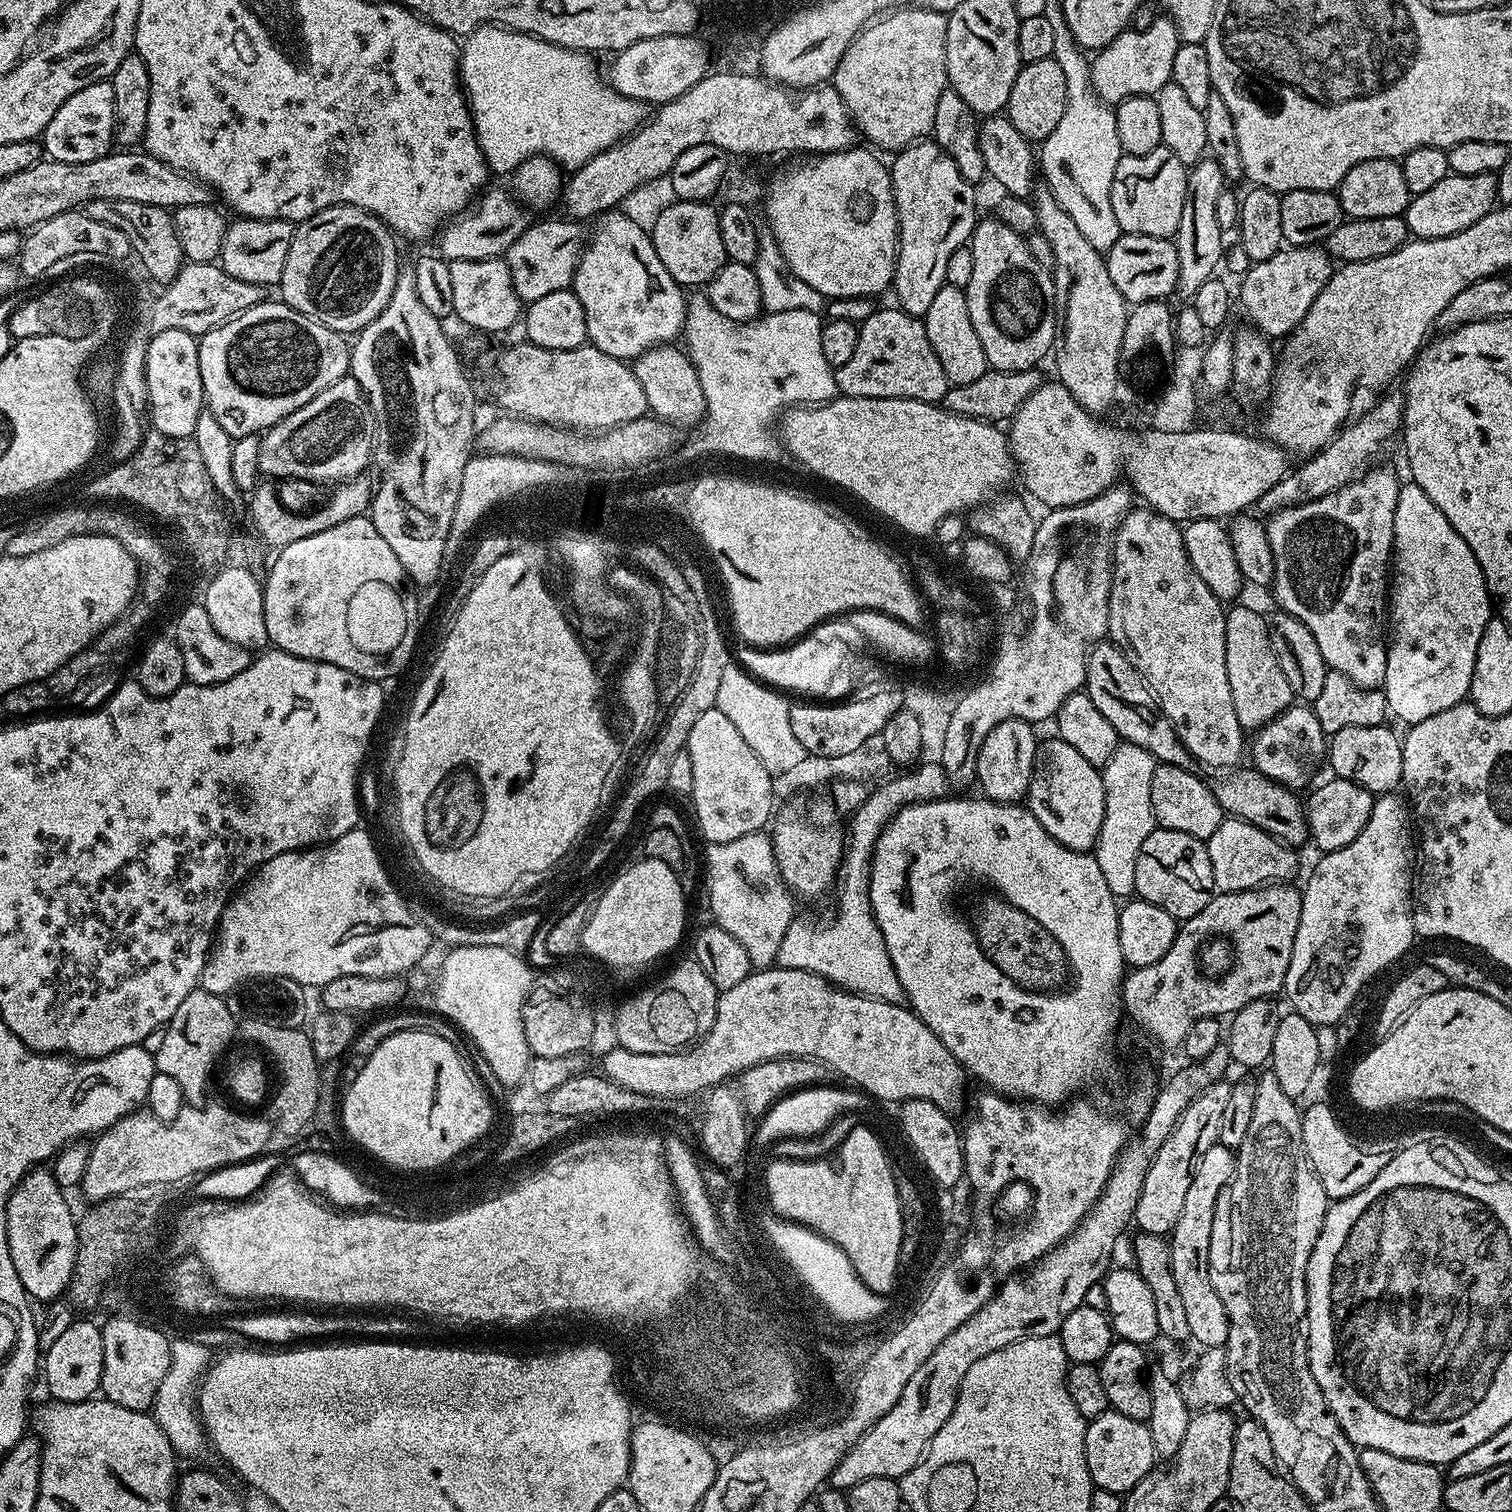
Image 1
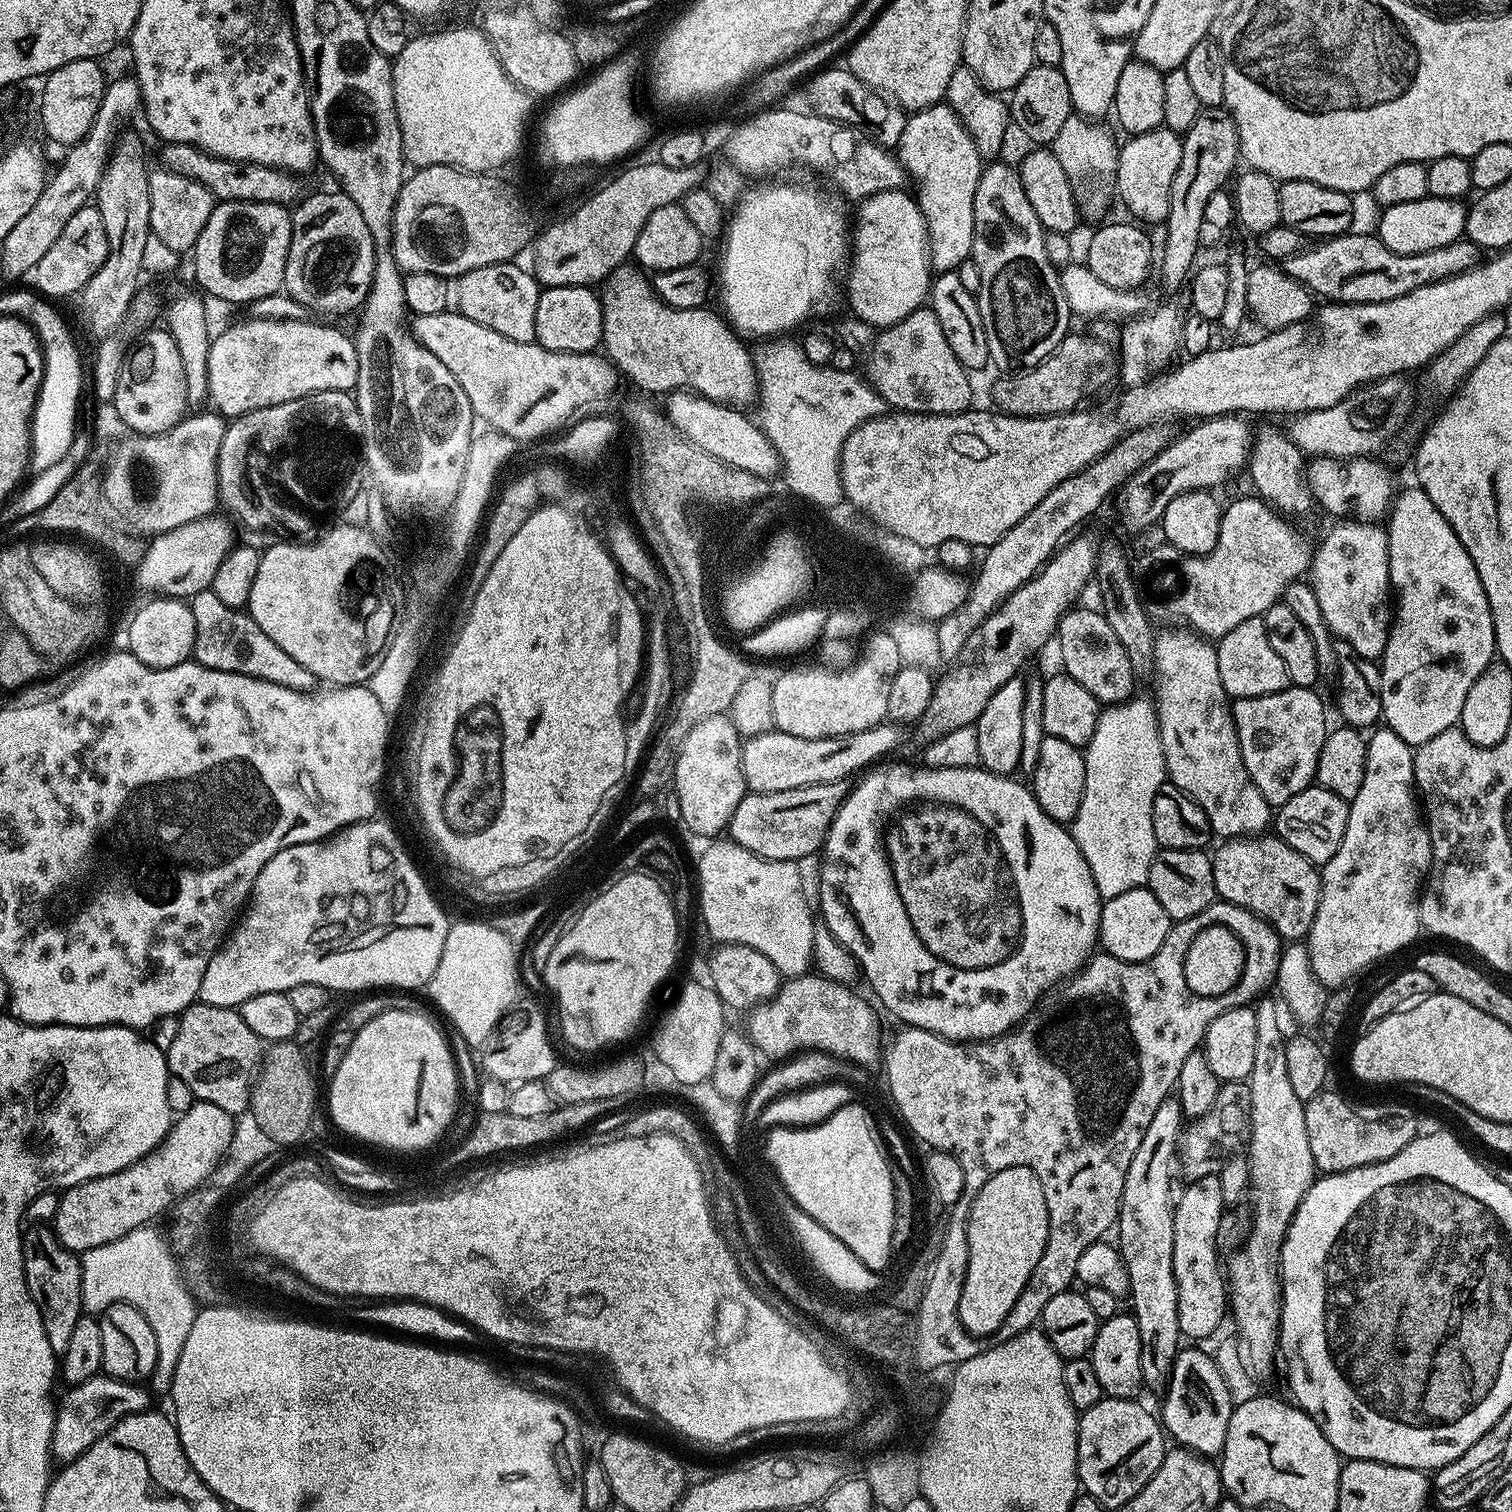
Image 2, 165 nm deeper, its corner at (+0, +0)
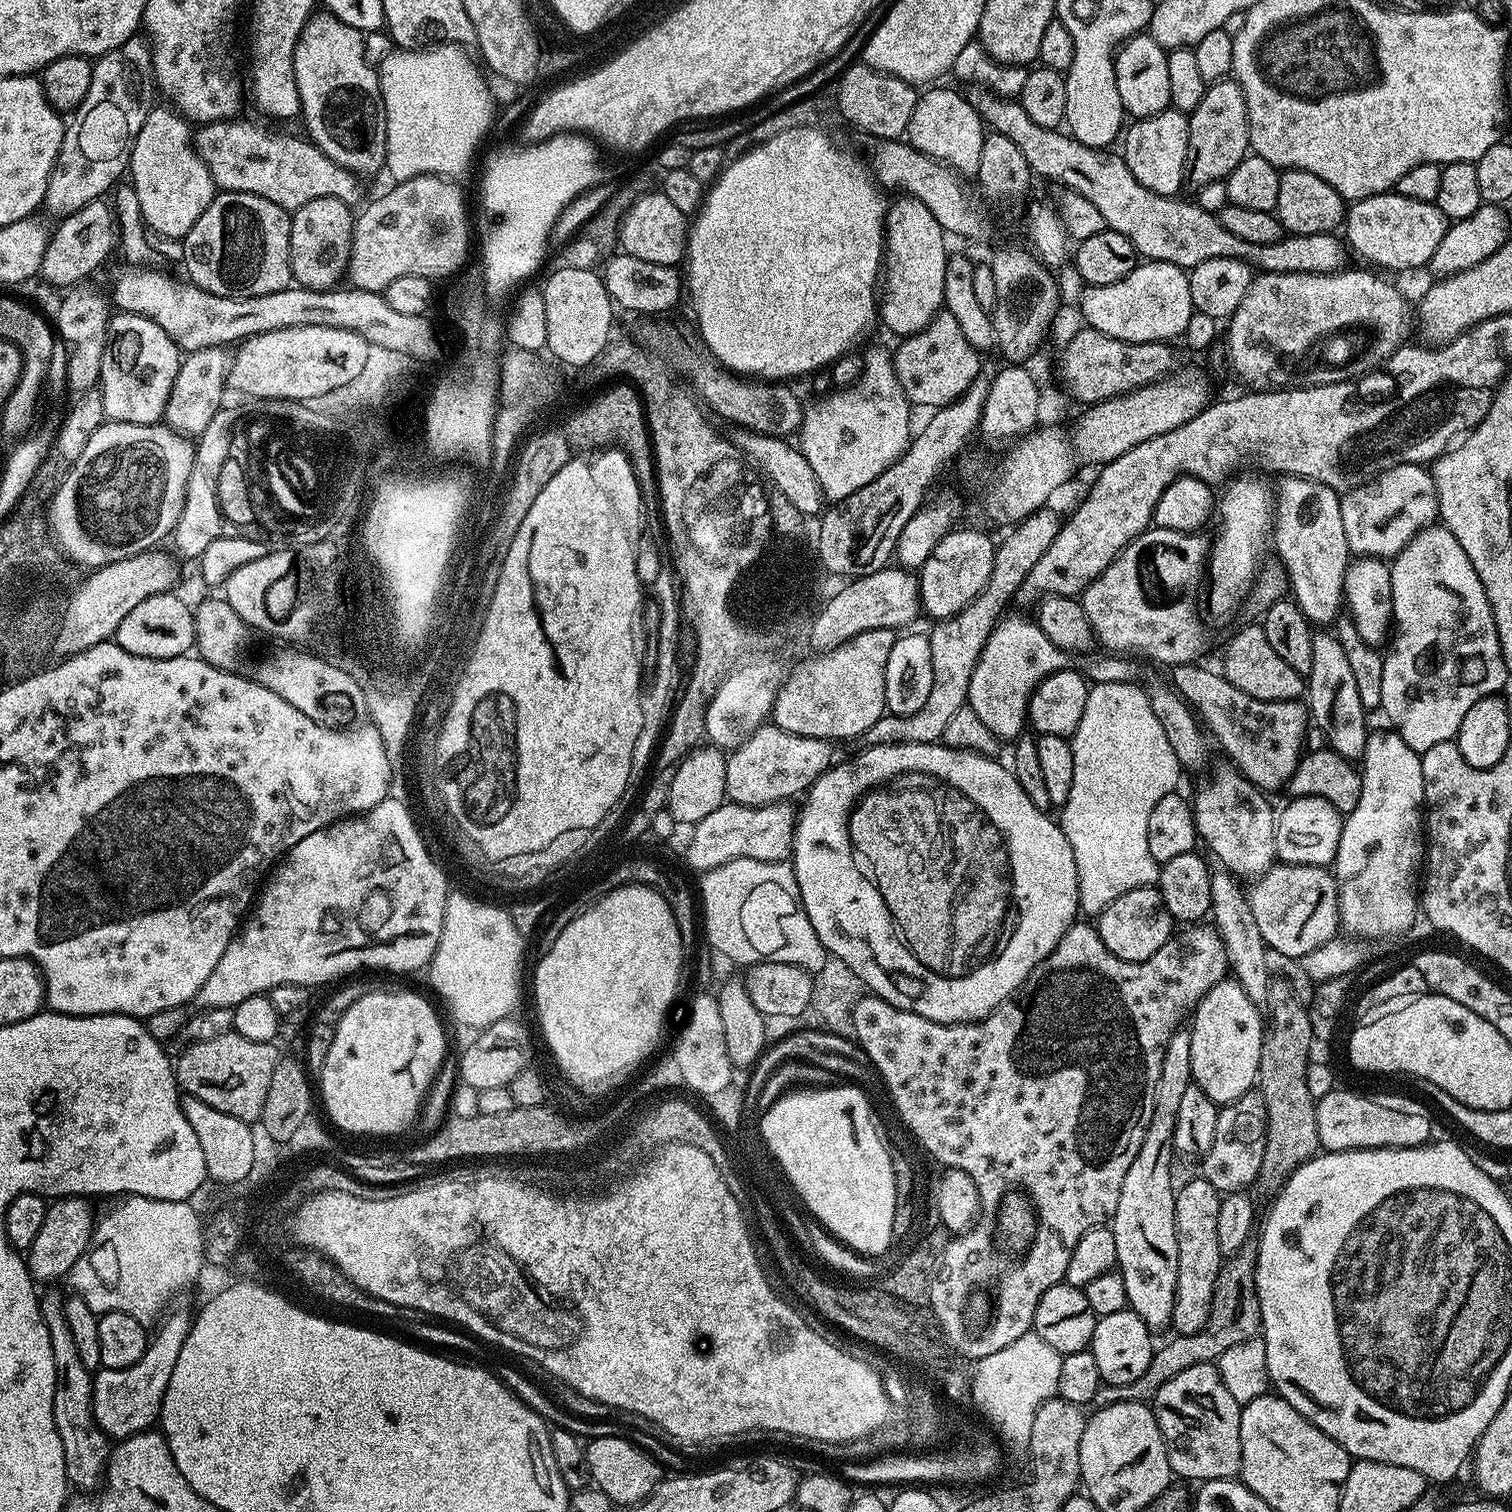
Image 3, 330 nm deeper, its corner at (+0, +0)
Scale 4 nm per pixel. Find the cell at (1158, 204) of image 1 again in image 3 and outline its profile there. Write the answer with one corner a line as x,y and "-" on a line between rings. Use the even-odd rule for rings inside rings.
1165,110
1157,116
1137,119
1127,125
1122,144
1123,140
1122,155
1126,166
1130,166
1130,174
1134,174
1134,178
1138,178
1146,190
1154,190
1154,194
1176,196
1180,183
1183,185
1186,180
1188,116
1175,110

